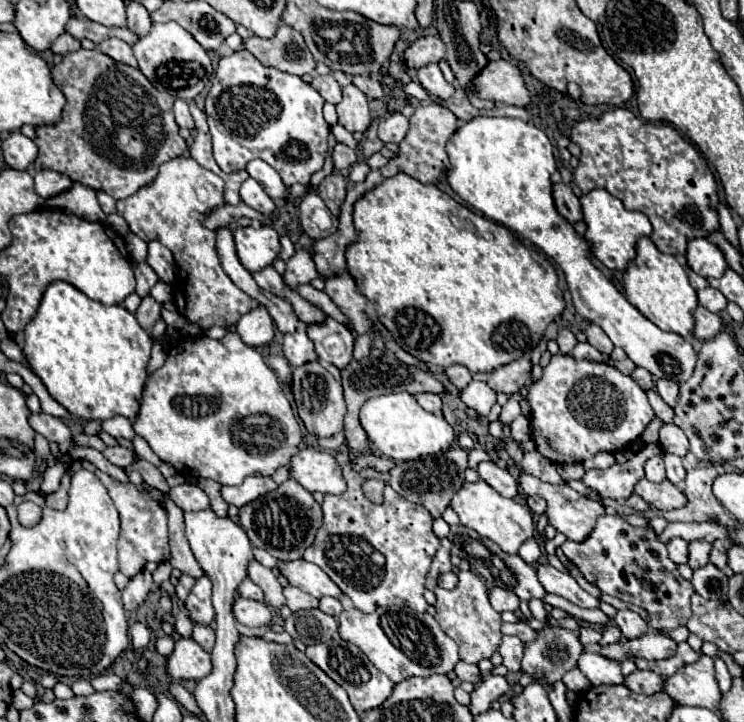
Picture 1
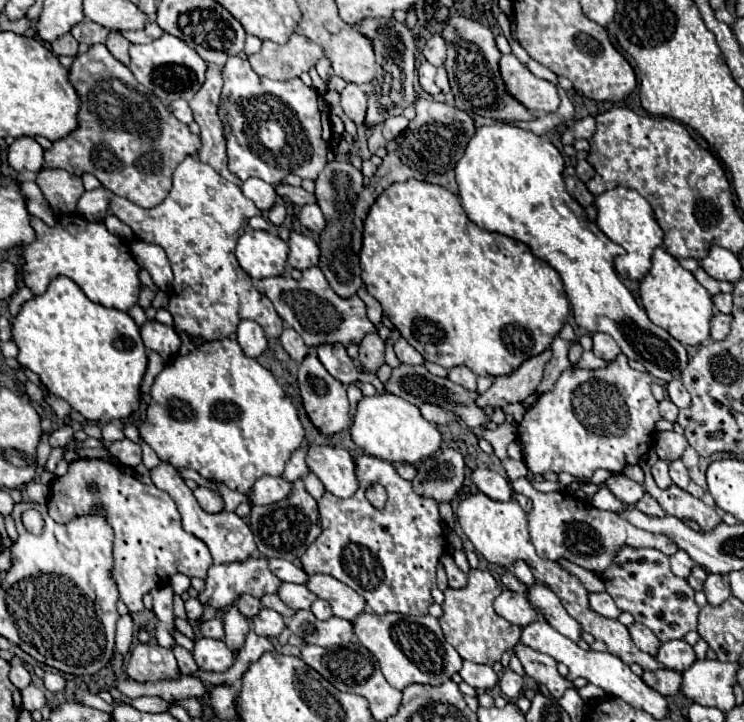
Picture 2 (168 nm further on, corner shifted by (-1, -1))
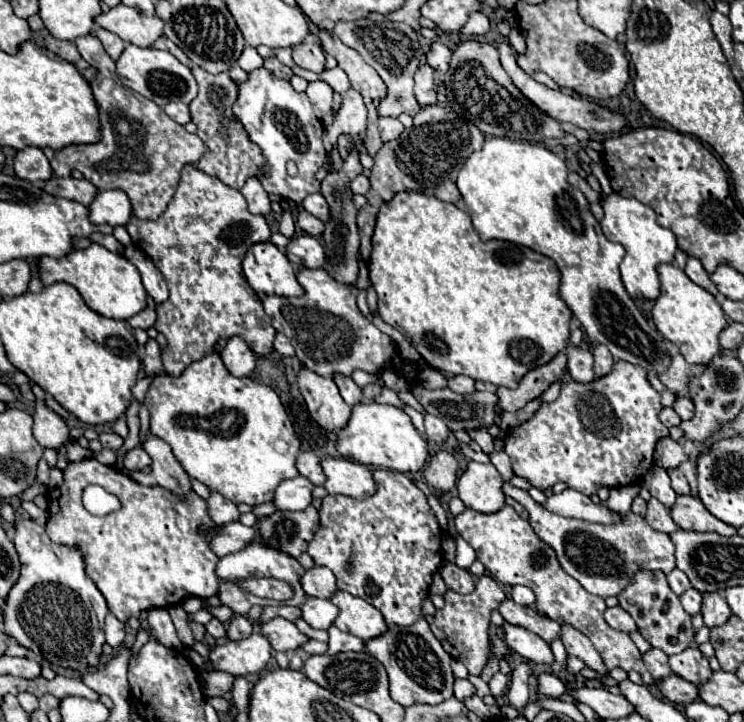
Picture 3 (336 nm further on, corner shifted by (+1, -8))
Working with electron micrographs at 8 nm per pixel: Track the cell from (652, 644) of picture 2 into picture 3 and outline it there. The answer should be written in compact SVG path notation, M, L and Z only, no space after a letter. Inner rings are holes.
M651 649L649 653L645 653L643 655L643 663L647 665L647 669L649 669L649 673L653 675L655 681L671 675L671 667L667 663L667 655L661 653L661 649Z

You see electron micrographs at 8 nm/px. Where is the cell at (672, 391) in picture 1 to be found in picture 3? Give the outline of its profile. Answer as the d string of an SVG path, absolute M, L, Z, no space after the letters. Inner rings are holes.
M679 397L679 399L675 399L673 409L681 415L681 419L683 419L683 421L691 419L691 417L693 417L693 413L695 413L695 407L693 407L691 399L687 399L687 397Z

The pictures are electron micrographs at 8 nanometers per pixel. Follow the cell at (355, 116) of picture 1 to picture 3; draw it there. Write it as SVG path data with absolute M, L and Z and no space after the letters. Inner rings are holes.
M349 89L343 95L343 105L335 117L335 121L324 127L322 141L327 152L330 145L336 145L339 135L361 135L367 129L367 107L363 103L363 97L359 91Z

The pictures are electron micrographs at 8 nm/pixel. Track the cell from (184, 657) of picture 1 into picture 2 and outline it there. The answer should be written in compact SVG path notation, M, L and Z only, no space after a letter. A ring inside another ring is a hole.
M211 638L195 640L193 658L201 670L209 670L209 672L225 672L235 662L235 654L231 654L231 650L227 650L225 642L211 640Z

